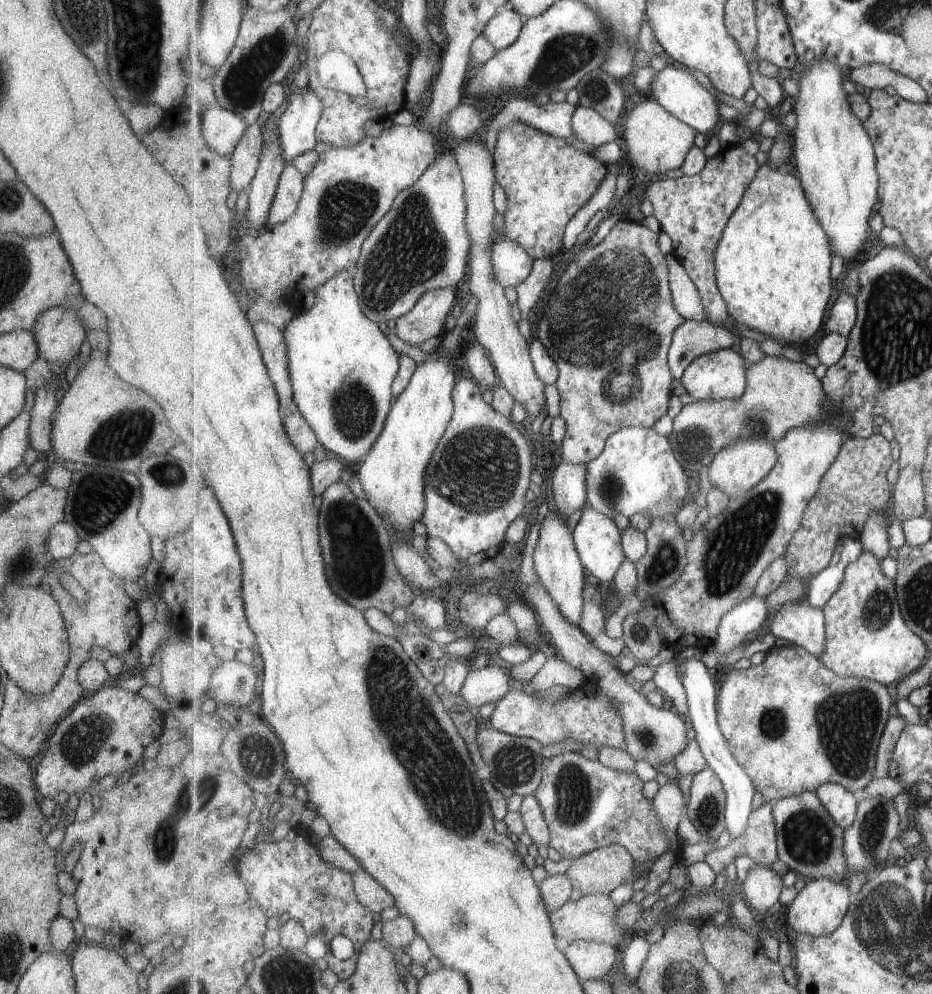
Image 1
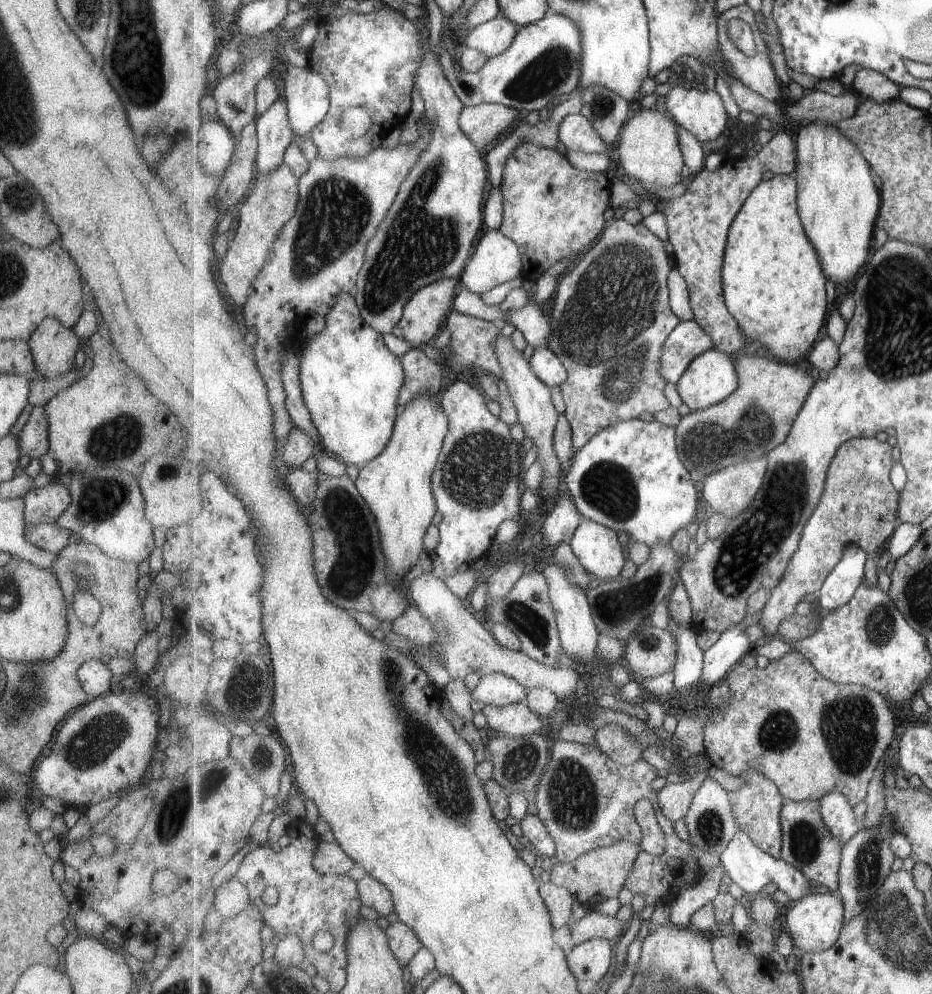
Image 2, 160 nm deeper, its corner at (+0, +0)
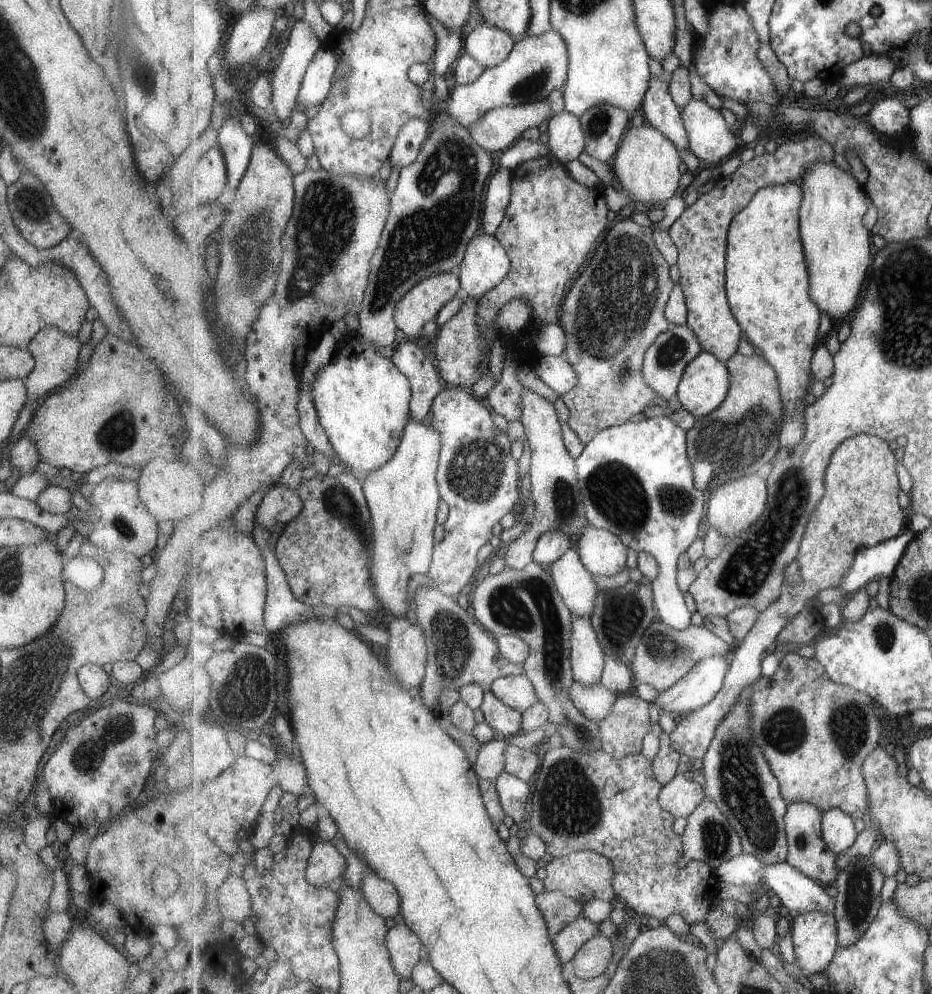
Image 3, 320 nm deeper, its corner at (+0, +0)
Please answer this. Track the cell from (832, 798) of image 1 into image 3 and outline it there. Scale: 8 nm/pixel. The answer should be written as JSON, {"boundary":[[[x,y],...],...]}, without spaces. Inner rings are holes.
{"boundary":[[[840,808],[824,813],[822,835],[826,845],[837,855],[849,850],[855,844],[858,834],[855,819]]]}

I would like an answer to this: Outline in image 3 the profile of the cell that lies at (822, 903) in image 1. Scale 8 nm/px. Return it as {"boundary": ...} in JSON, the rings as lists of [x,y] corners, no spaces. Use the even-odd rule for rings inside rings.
{"boundary":[[[819,911],[796,914],[792,917],[792,936],[795,963],[803,975],[810,978],[828,968],[840,948],[838,939],[838,922],[836,915],[828,915]]]}

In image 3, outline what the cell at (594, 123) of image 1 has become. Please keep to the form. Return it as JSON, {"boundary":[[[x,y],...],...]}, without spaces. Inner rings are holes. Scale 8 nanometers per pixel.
{"boundary":[[[567,110],[551,118],[547,134],[547,152],[565,164],[577,160],[585,150],[587,141],[582,120]]]}

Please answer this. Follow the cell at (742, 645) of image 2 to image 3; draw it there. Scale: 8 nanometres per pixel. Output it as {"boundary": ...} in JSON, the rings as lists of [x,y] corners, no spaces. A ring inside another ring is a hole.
{"boundary":[[[709,657],[698,663],[687,676],[684,676],[676,685],[662,691],[653,703],[658,704],[659,713],[668,712],[681,719],[690,712],[697,710],[703,705],[709,704],[719,691],[724,687],[727,671],[730,669],[731,657]]]}

